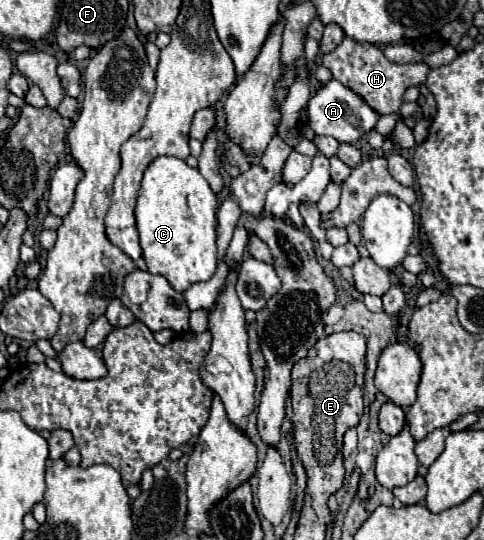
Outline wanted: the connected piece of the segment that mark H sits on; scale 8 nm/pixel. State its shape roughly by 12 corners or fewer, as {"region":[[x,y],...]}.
{"region":[[348,37],[322,57],[378,115],[424,85],[424,61],[392,63]]}

